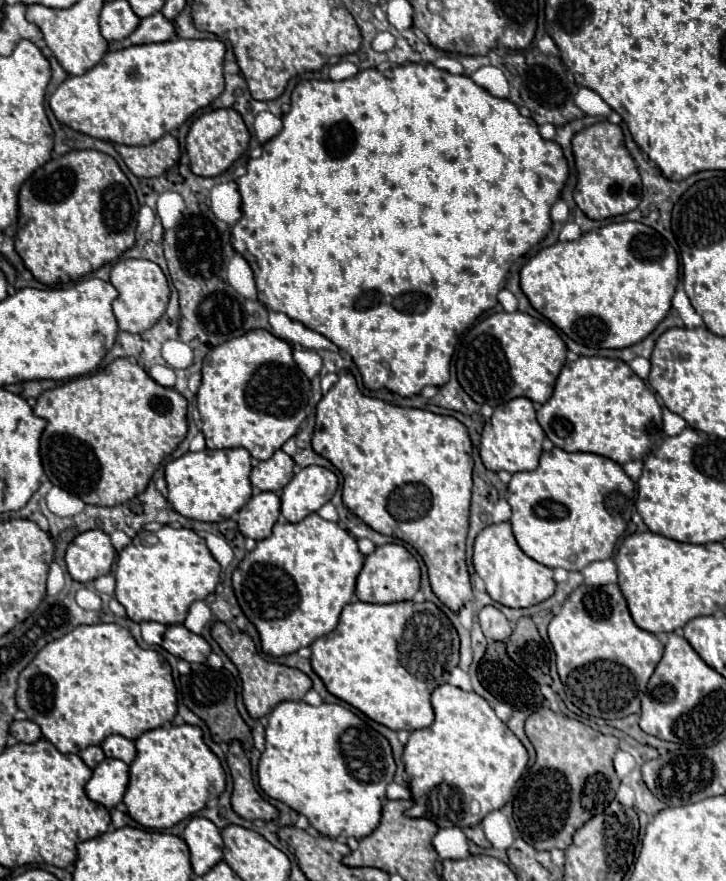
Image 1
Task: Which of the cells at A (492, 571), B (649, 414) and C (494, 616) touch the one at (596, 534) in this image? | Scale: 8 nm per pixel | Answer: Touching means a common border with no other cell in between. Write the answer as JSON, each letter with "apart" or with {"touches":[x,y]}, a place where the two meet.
{"A":{"touches":[525,552]},"B":{"touches":[590,452]},"C":"apart"}

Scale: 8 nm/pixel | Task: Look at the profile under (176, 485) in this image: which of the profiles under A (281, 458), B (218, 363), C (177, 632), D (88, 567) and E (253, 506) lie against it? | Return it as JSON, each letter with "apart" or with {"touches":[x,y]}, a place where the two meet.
{"A":{"touches":[249,477]},"B":{"touches":[233,447]},"C":"apart","D":"apart","E":{"touches":[244,505]}}

